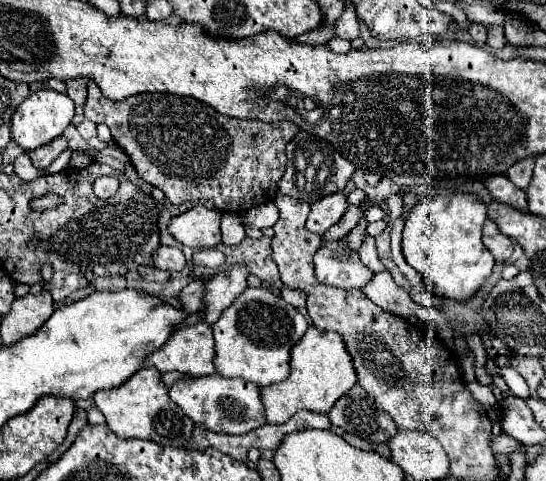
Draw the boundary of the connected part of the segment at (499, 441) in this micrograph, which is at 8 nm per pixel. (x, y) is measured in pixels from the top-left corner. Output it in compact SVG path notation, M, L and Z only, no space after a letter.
M499 433L499 437L497 437L497 435L491 435L491 451L493 451L495 457L497 457L497 455L505 455L505 457L509 459L509 455L511 455L513 451L525 451L525 449L523 449L523 445L521 445L519 441L515 441L511 435Z

